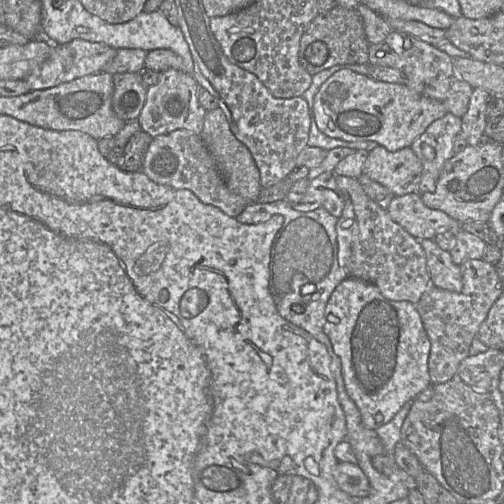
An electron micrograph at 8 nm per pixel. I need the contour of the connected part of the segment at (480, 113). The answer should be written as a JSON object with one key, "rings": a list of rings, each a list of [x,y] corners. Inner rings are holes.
{"rings":[[[474,88],[470,97],[468,110],[462,117],[461,132],[468,145],[474,146],[480,143],[485,133],[487,120],[487,103],[491,94],[482,88]]]}

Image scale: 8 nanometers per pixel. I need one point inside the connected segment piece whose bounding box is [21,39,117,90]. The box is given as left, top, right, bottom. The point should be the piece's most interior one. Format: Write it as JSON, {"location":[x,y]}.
{"location":[77,58]}

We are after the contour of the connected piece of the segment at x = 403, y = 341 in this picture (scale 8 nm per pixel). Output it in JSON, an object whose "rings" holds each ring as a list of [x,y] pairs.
{"rings":[[[347,277],[337,285],[327,302],[323,329],[332,344],[333,351],[341,360],[342,375],[346,391],[357,406],[361,414],[362,421],[366,427],[376,430],[379,426],[388,423],[406,402],[417,397],[430,385],[428,359],[431,350],[431,343],[423,326],[419,312],[414,304],[408,301],[389,300],[382,295],[378,287],[374,284],[358,278]]]}

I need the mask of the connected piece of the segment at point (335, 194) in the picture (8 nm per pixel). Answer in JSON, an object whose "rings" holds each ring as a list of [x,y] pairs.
{"rings":[[[310,170],[308,179],[306,194],[301,202],[293,205],[294,209],[308,212],[323,207],[338,219],[344,208],[344,197],[336,184],[334,170],[332,172]]]}

